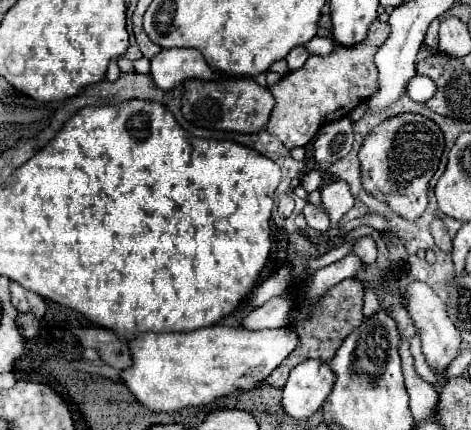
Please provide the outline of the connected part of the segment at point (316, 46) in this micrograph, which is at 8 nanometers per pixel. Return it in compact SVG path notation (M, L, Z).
M314 37L314 41L306 43L306 49L312 55L330 55L330 51L334 49L334 41L332 37Z

